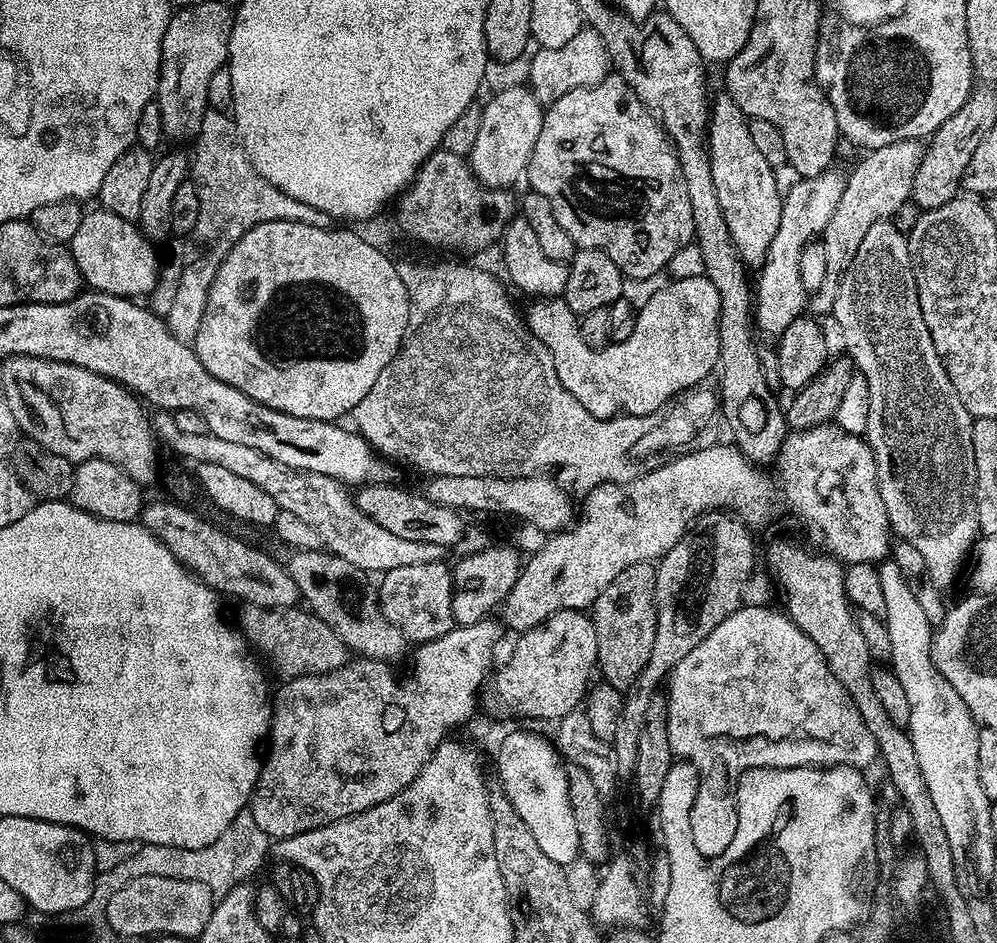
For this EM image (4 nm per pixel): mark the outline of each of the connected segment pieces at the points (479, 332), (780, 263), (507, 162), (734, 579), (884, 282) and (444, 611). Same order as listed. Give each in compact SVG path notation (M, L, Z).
M400 262L396 264L396 269L402 278L402 282L406 286L408 297L410 298L410 318L408 319L406 330L404 331L404 340L400 343L400 349L396 351L396 357L382 370L382 374L378 374L378 382L374 382L374 386L370 386L370 392L366 394L366 398L362 398L362 402L358 402L358 406L353 408L350 413L351 419L356 419L356 424L354 424L355 431L359 432L360 435L376 449L377 453L383 454L388 458L397 456L400 460L409 460L414 467L421 468L422 471L428 472L427 474L431 474L432 476L534 476L548 470L544 468L577 468L577 470L589 480L589 485L592 486L607 484L615 481L617 477L619 477L616 475L624 468L624 455L631 450L632 444L633 448L639 445L640 440L652 429L654 423L652 416L623 415L610 420L599 420L596 416L591 416L590 413L564 389L562 382L558 382L558 374L554 370L554 358L550 358L550 350L546 350L546 346L542 346L542 342L538 342L538 338L528 328L525 317L521 315L521 313L520 316L516 313L516 308L512 305L511 298L504 293L505 285L503 283L500 285L490 273L483 272L480 268L471 268L468 264L403 264Z
M829 170L820 176L801 178L794 190L783 193L782 222L778 222L778 234L774 234L764 263L759 265L760 281L754 284L754 324L772 338L780 337L786 326L805 311L806 293L802 286L800 259L807 243L815 236L817 239L830 222L830 214L834 214L834 206L838 206L838 198L842 198L844 181L843 175Z
M523 87L504 88L483 105L478 138L470 155L470 167L472 173L491 188L511 189L512 183L525 175L534 142L538 142L538 130L542 130L545 109L531 87Z
M709 510L656 564L654 650L650 650L650 662L646 662L642 674L627 693L618 718L618 730L614 730L614 738L610 741L618 762L617 781L624 782L636 771L638 734L642 718L646 716L646 706L659 689L656 687L665 683L672 667L682 662L682 658L686 658L686 654L690 654L690 650L694 650L694 646L698 646L698 642L702 642L718 622L742 607L744 584L757 567L751 535L753 533L743 520L723 510Z
M891 219L880 220L874 226L870 226L870 231L866 238L862 238L862 246L854 254L854 258L846 265L842 272L840 289L836 295L836 301L832 307L831 319L836 319L836 324L840 327L840 336L844 339L843 351L852 357L852 363L855 371L866 378L870 386L870 422L866 439L868 445L872 448L872 466L876 473L876 485L882 494L882 502L886 506L888 515L888 527L893 533L896 532L901 541L922 554L923 561L926 562L928 571L927 579L935 584L941 590L947 590L956 580L956 575L960 572L960 563L964 559L969 559L974 545L978 540L980 532L980 523L976 517L976 471L974 470L974 442L970 438L972 429L973 416L962 406L954 386L944 369L944 363L941 362L940 356L934 350L934 338L930 338L930 330L926 326L926 318L922 318L920 309L920 299L916 289L916 275L912 273L912 255L908 253L907 235L892 225Z
M435 560L418 566L398 566L383 573L378 583L378 603L382 614L413 645L442 638L454 626L452 619L452 568Z

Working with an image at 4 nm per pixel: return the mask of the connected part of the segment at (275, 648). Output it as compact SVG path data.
M248 604L241 608L244 609L240 612L239 631L257 653L260 651L272 663L273 670L284 680L326 674L330 670L338 670L349 659L350 653L338 634L303 607L259 608Z

